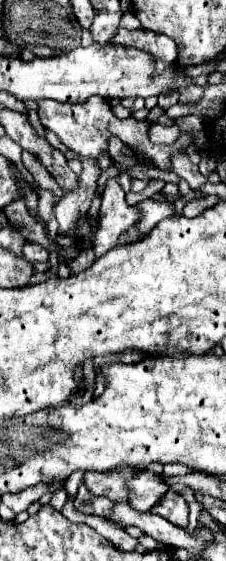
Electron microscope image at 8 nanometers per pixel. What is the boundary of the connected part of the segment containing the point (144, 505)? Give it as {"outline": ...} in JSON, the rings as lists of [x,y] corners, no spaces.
{"outline":[[[140,471],[134,477],[126,479],[126,489],[130,505],[136,511],[150,511],[156,501],[168,491],[168,485],[152,471]]]}

